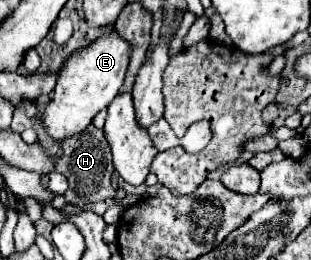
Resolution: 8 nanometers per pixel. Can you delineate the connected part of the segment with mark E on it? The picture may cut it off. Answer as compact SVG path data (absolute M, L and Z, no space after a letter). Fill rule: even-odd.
M112 30L92 40L90 44L76 48L64 60L60 76L58 76L58 84L49 94L52 100L42 114L50 136L54 136L60 142L68 136L74 136L86 130L92 118L114 100L120 86L124 84L124 74L128 70L130 52L132 52L130 42L124 40L116 30Z

